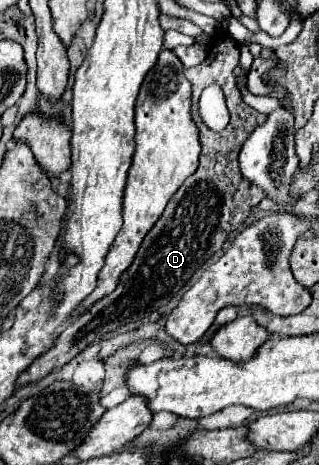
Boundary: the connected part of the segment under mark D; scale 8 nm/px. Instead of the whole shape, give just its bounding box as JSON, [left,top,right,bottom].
[19,32,267,386]

